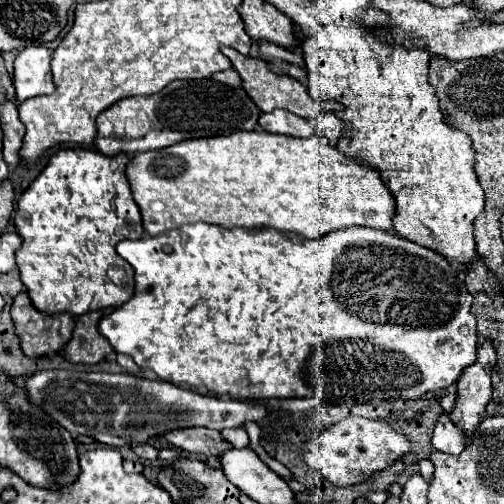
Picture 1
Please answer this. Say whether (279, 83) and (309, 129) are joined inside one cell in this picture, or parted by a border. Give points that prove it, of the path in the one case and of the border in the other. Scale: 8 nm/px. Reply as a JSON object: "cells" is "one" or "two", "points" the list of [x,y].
{"cells":"two","points":[[261,113],[273,112],[275,109],[285,108],[290,110],[290,112],[297,114],[298,116],[300,116],[300,118],[316,118]]}

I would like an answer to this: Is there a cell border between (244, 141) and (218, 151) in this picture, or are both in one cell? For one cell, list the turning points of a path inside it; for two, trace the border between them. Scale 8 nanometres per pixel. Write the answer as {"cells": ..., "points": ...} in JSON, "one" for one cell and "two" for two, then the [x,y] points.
{"cells":"one","points":[[246,142],[232,152]]}

